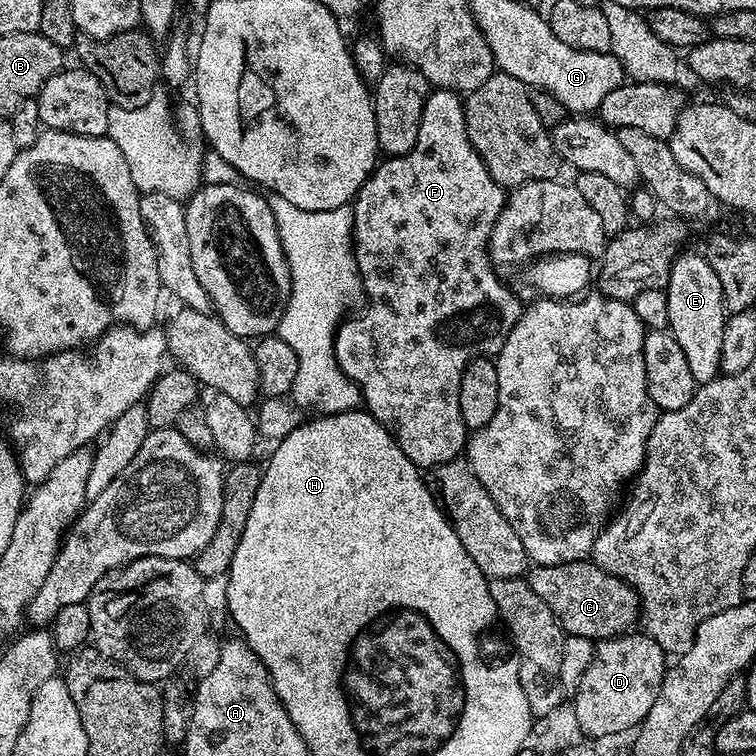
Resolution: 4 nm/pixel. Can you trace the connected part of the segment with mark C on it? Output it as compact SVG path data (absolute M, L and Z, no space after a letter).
M588 558L555 563L530 569L526 579L530 590L550 606L554 618L567 635L599 642L631 633L635 624L637 627L638 613L642 608L640 597L615 572L602 570Z

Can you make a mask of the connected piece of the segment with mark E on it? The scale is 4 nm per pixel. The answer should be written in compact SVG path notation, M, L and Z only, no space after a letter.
M681 253L673 260L665 292L669 333L682 347L691 376L699 385L708 384L720 372L722 331L728 317L718 276L701 253Z

